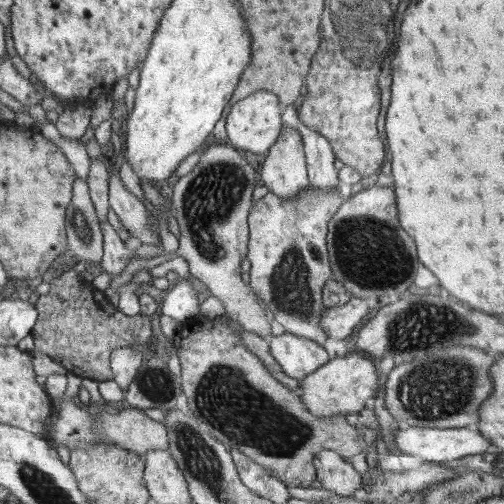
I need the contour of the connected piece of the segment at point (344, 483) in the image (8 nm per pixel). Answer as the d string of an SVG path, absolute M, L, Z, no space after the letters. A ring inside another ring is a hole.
M324 449L315 456L317 480L320 484L341 497L353 497L353 494L363 486L361 474L347 462L341 454Z

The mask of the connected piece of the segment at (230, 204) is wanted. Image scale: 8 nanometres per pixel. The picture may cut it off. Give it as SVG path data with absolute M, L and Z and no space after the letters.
M211 141L204 149L201 161L187 175L179 178L172 188L170 212L176 219L180 232L178 256L185 257L190 264L190 271L207 287L210 293L223 304L226 315L238 321L247 331L255 332L259 336L269 336L273 332L271 320L267 317L264 304L254 293L252 287L243 282L241 264L248 258L250 241L249 215L252 211L253 192L257 188L255 171L251 168L250 156L241 156L232 146L221 146Z

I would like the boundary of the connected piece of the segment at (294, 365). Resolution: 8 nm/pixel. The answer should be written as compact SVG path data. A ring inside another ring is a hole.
M287 332L273 337L271 347L272 355L287 375L300 380L317 372L331 360L324 345Z

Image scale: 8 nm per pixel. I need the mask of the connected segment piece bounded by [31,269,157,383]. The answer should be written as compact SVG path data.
M71 269L50 282L49 292L40 296L36 307L40 318L34 332L35 349L60 363L71 373L94 381L115 381L112 351L120 347L143 352L145 363L156 354L151 318L139 313L127 316L109 302L108 292L96 290L79 280L79 272Z

